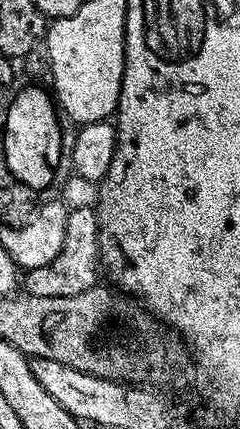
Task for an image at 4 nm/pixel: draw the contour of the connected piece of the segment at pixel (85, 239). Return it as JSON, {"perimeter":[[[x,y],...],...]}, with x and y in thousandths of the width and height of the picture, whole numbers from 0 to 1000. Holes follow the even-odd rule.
{"perimeter":[[[392,483],[308,485],[279,497],[271,564],[254,592],[204,611],[204,620],[117,625],[104,634],[104,681],[117,690],[171,695],[288,695],[417,660],[421,608],[413,604],[413,508]],[[113,662],[113,671],[108,671]]]}

